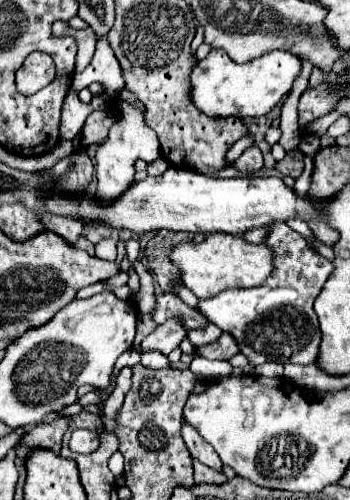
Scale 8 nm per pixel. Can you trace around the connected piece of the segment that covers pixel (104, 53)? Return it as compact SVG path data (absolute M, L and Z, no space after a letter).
M101 39L97 43L97 51L95 51L89 67L83 73L73 77L75 91L81 91L81 89L89 87L91 83L101 83L109 97L119 97L121 89L125 87L119 61L115 59L115 54L107 39Z

